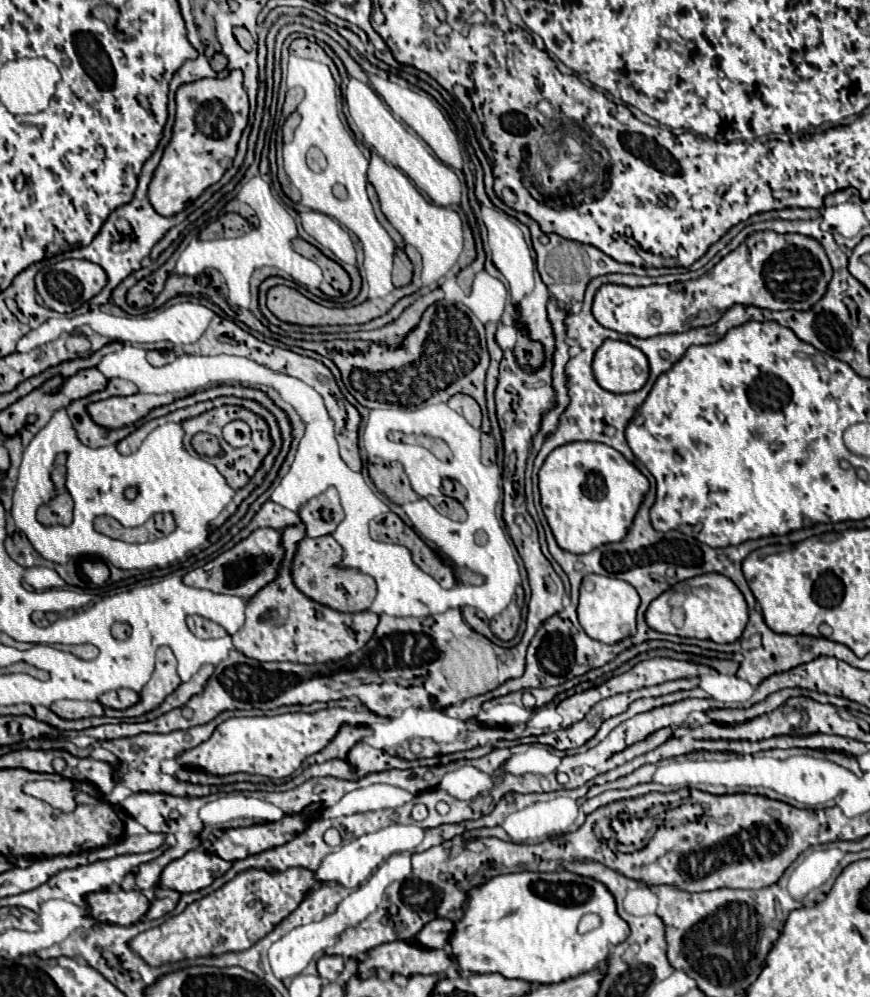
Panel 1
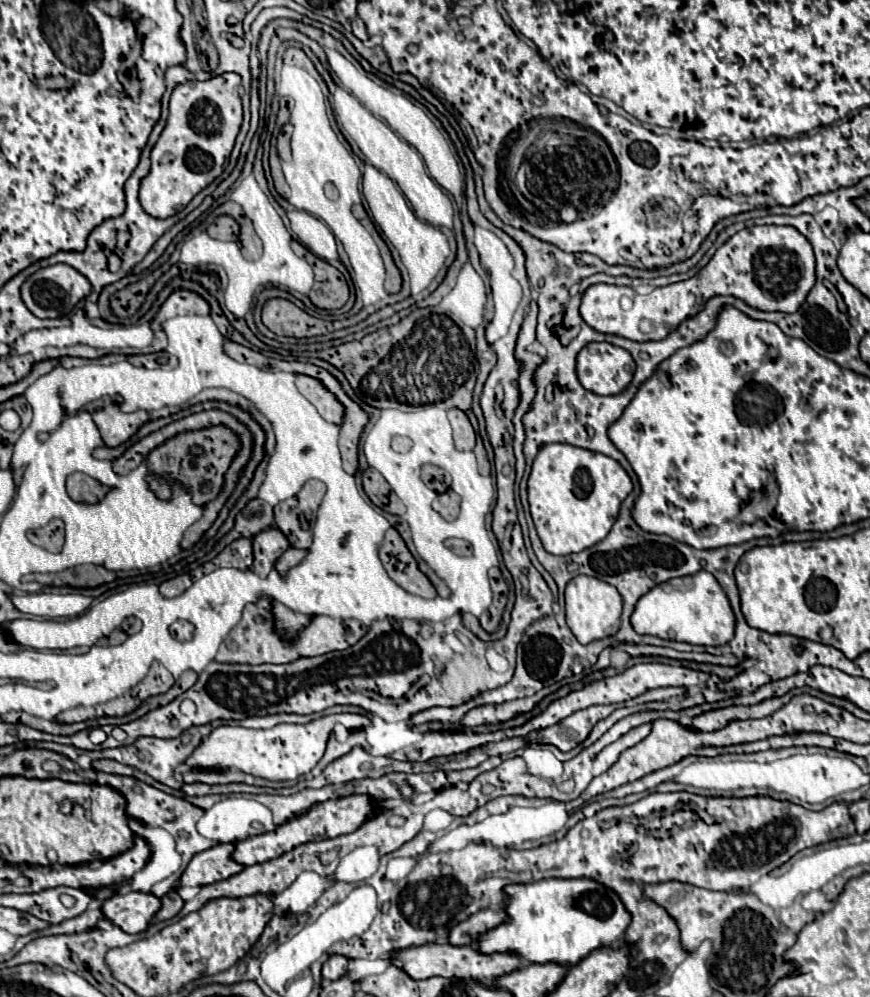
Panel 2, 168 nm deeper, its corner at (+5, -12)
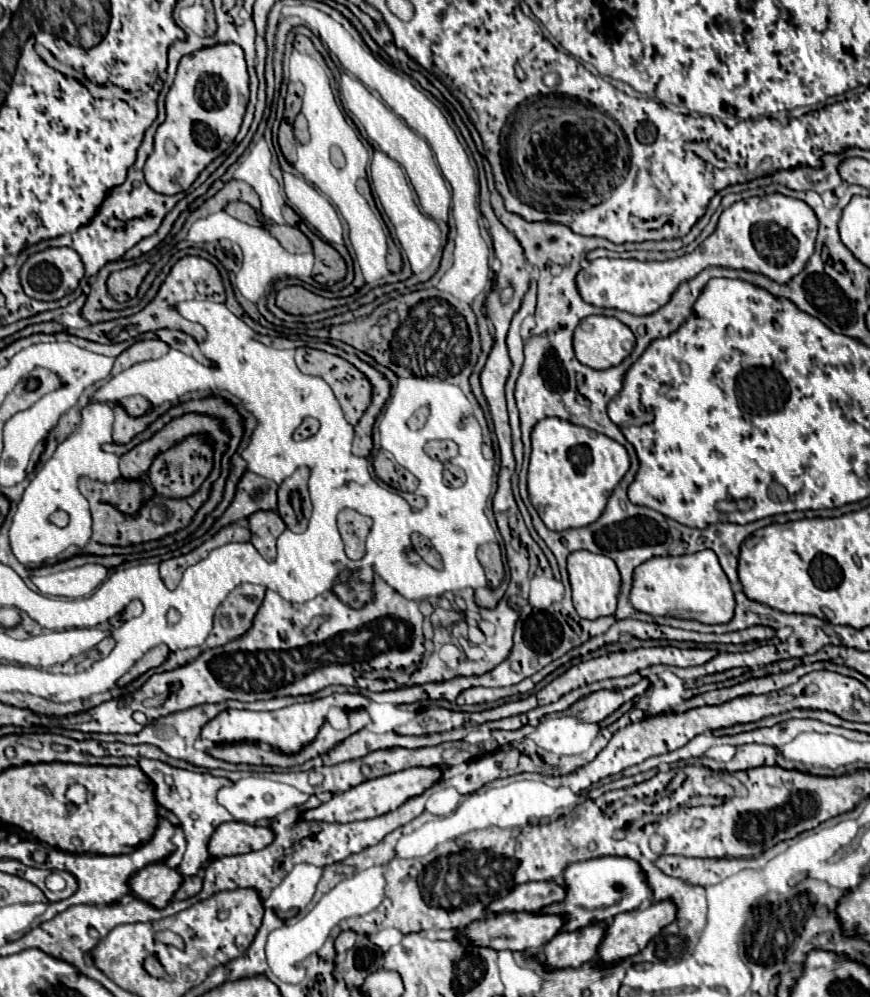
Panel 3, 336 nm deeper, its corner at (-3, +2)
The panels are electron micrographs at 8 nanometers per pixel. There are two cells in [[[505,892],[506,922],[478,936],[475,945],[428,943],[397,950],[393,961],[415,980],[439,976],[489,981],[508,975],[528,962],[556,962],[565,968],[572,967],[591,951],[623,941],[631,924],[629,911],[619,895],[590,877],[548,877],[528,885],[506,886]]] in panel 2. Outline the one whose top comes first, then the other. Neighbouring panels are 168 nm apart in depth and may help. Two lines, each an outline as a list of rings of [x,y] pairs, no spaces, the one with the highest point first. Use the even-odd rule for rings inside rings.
[[[548,877],[528,885],[506,886],[505,892],[507,920],[478,936],[475,946],[482,954],[514,953],[522,957],[523,963],[556,962],[568,968],[580,963],[581,959],[593,950],[600,950],[600,947],[604,946],[616,946],[623,941],[625,931],[631,924],[629,911],[626,911],[619,895],[590,877]]]
[[[428,943],[420,946],[397,950],[393,954],[393,961],[405,971],[410,978],[425,980],[433,976],[459,979],[475,979],[475,981],[491,980],[508,975],[521,968],[524,964],[522,957],[514,953],[482,954],[475,945],[454,946],[452,943]]]

